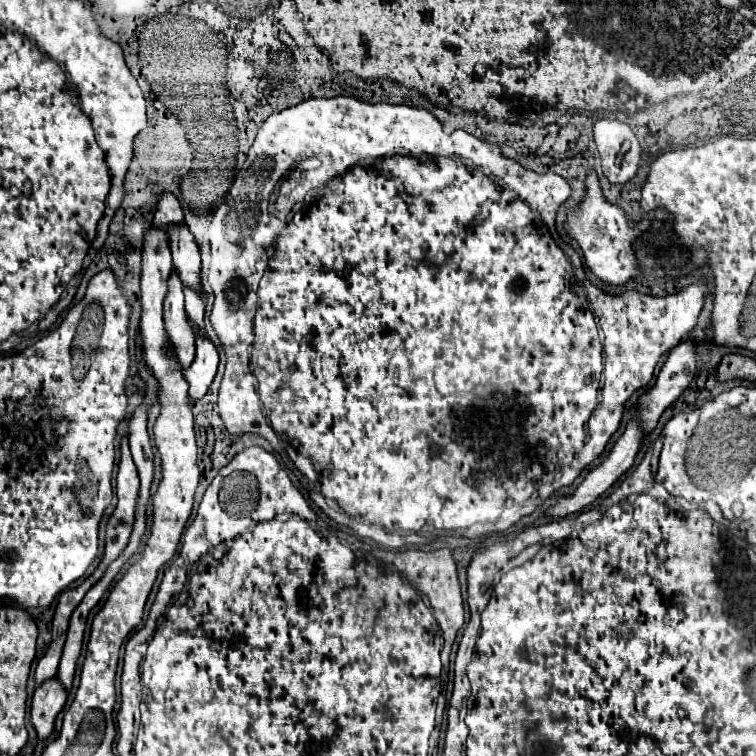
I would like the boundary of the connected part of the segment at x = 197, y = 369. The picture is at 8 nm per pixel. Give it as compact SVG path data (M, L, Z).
M198 335L196 337L196 357L194 363L184 369L184 377L190 383L190 397L192 399L202 399L216 375L218 367L218 349L216 345L206 337Z

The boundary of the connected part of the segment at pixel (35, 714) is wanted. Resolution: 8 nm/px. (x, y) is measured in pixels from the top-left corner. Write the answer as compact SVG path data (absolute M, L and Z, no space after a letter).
M50 679L48 683L42 683L40 689L34 691L30 719L40 741L44 741L54 731L54 719L62 711L64 703L66 691L58 683L58 679Z

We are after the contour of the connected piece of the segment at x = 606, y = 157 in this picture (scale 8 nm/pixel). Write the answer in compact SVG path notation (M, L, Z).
M602 119L594 125L594 141L610 183L626 183L636 175L642 147L630 125L616 119Z

